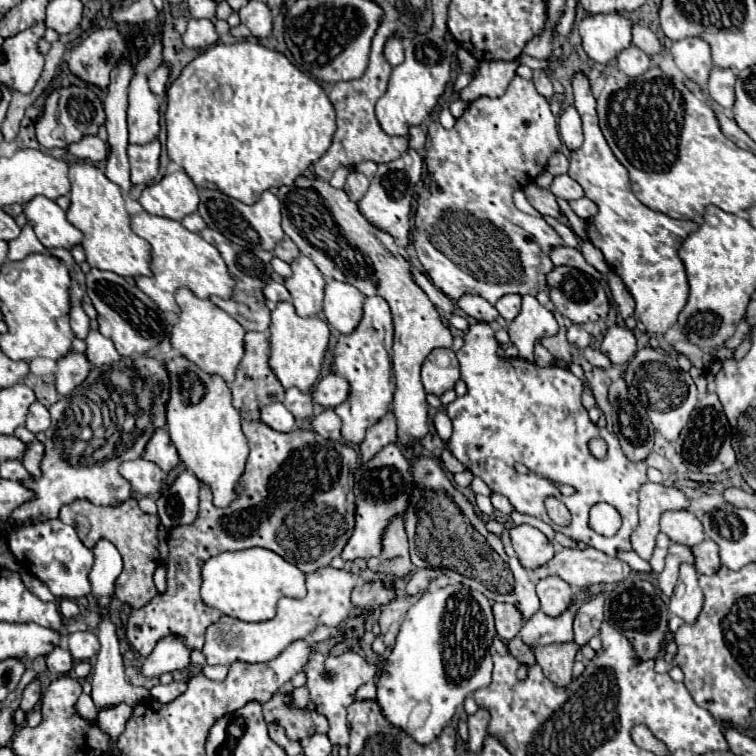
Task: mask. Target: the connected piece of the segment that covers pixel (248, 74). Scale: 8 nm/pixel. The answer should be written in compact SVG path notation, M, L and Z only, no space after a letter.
M239 41L233 45L215 45L209 47L207 51L203 51L201 55L197 55L181 73L181 77L177 81L173 81L167 89L167 111L165 111L165 123L167 123L167 153L171 157L171 161L179 163L185 173L191 177L191 181L197 187L203 187L205 183L213 183L221 193L225 193L227 197L233 197L245 205L253 205L263 191L271 189L271 187L281 187L281 185L293 185L295 179L313 163L317 161L331 145L331 137L335 133L335 109L327 97L327 93L323 91L323 87L311 79L309 75L301 73L283 53L279 51L271 51L259 43L249 43L249 41Z

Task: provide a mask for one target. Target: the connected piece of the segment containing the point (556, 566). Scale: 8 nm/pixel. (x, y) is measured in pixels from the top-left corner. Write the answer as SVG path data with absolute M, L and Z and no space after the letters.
M561 549L559 553L555 553L555 557L547 563L541 565L539 569L533 569L531 575L537 579L545 579L549 575L559 575L563 581L567 581L573 589L583 589L587 585L599 585L599 583L617 583L623 581L629 575L631 567L615 557L609 557L605 553L599 553L597 549Z

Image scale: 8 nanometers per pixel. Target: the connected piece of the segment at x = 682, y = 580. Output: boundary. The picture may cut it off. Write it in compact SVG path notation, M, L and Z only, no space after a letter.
M683 563L679 569L679 579L669 601L669 611L681 617L685 623L695 623L703 607L703 593L697 581L697 571L693 565Z

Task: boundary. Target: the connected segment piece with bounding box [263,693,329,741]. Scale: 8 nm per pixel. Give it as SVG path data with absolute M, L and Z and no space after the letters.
M275 693L271 701L263 703L263 717L267 723L283 727L287 737L295 741L303 741L313 733L325 733L329 727L327 719L315 709L297 707L291 693Z

